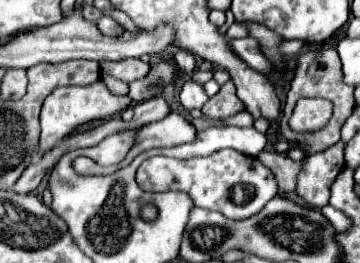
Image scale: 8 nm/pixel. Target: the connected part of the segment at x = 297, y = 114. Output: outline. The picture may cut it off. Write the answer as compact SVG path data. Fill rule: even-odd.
M302 98L294 108L290 128L294 132L316 132L324 128L330 118L332 118L332 102L324 98Z

